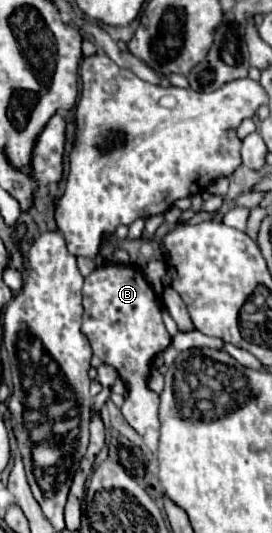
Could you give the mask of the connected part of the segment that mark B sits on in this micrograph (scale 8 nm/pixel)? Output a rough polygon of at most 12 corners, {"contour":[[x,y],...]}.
{"contour":[[132,264],[84,278],[82,332],[128,386],[138,434],[160,428],[152,358],[172,338]]}

